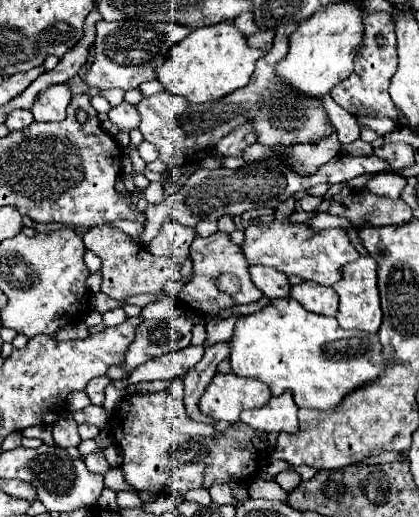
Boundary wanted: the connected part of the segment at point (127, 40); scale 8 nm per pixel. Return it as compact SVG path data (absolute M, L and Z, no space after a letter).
M100 20L96 24L96 48L94 62L86 72L86 84L104 88L138 88L142 82L152 80L156 76L156 68L166 60L168 50L180 42L190 28L176 26L170 22L140 22L140 20L124 20L124 22L106 22Z

